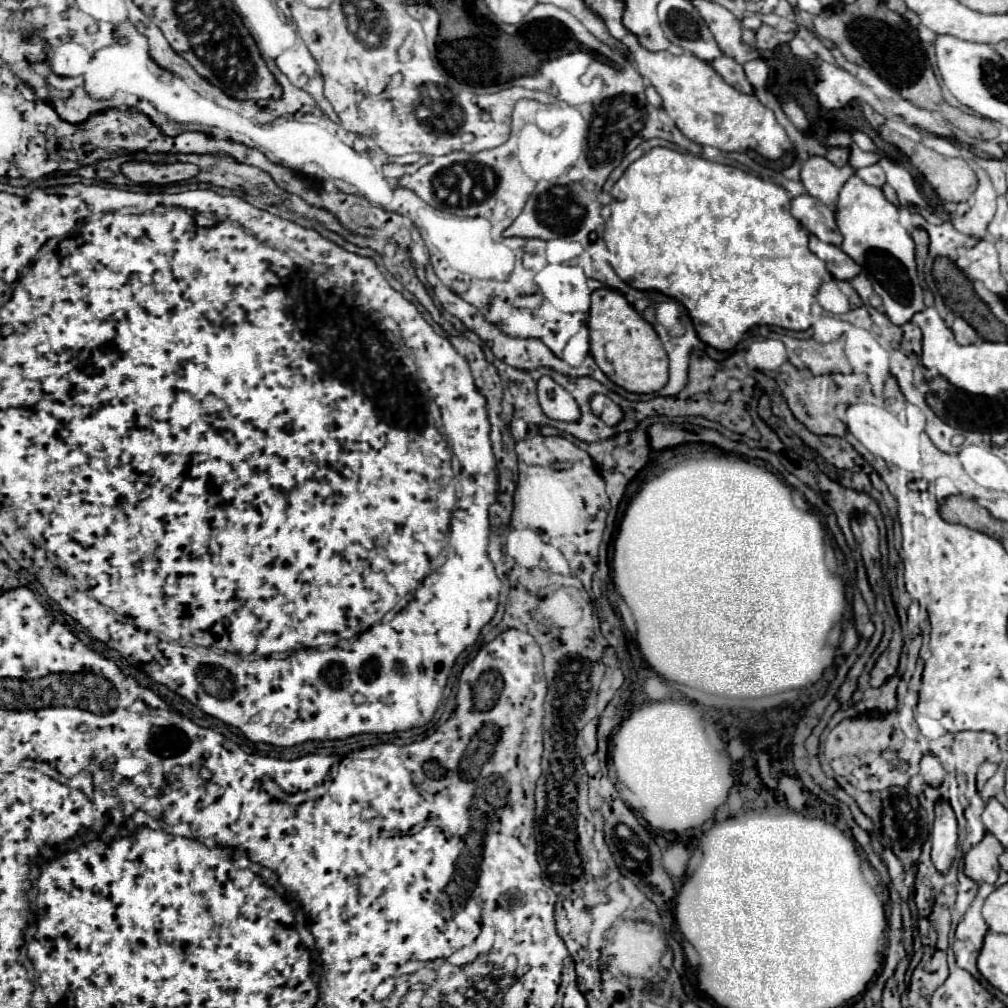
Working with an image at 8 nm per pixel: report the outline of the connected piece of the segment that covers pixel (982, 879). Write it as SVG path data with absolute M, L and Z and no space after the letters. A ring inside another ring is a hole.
M985 833L983 841L977 843L965 855L965 875L975 883L995 883L999 875L999 861L997 857L1003 853L1003 845L991 835Z

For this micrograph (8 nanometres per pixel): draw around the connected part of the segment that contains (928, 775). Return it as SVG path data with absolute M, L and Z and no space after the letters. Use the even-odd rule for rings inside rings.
M925 753L923 755L923 759L921 759L921 775L923 775L923 779L929 785L933 785L933 787L939 787L941 785L945 771L943 771L941 761L933 753Z

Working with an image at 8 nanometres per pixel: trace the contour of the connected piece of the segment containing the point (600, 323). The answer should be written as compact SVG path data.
M607 287L593 291L587 327L591 357L615 385L631 393L659 393L665 387L667 353L655 329L627 303L621 293Z

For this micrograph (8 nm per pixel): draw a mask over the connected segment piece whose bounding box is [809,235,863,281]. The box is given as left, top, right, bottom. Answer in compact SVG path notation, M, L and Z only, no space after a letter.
M809 235L809 249L827 263L827 269L835 279L849 281L863 271L863 269L859 269L859 265L855 261L851 261L851 257L847 257L847 253L843 253L841 247L823 243L815 235Z

